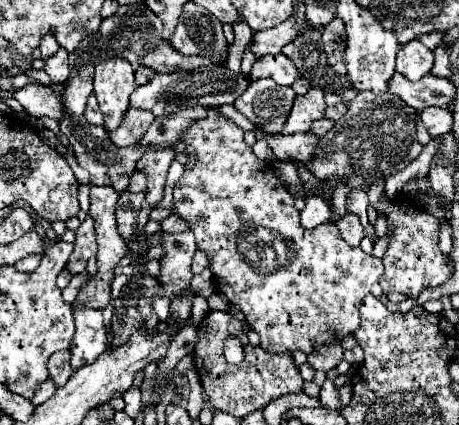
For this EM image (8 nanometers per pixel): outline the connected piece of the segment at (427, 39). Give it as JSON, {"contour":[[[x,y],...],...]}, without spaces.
{"contour":[[[430,32],[430,34],[422,34],[418,40],[426,46],[426,48],[430,48],[430,50],[436,50],[438,48],[438,44],[442,42],[442,32]]]}

